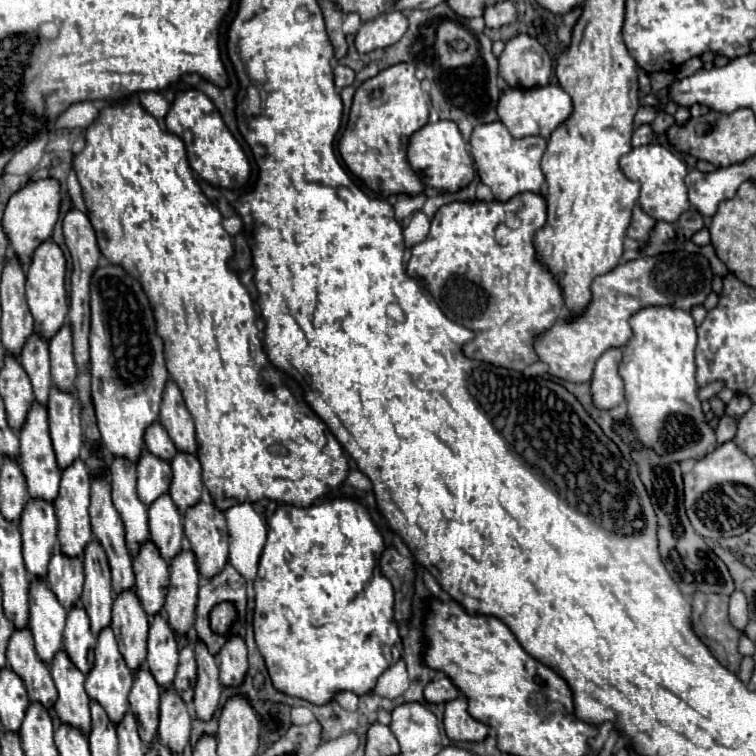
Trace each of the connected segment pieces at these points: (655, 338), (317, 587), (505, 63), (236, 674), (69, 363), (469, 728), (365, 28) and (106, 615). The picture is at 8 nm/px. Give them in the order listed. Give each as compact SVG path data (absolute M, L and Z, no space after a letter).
M646 306L630 318L634 336L624 346L620 376L626 386L628 416L642 444L666 460L698 460L714 446L714 428L704 422L694 380L696 324L690 312L674 306Z
M336 498L330 502L318 502L308 508L302 506L280 506L274 516L268 520L268 540L260 556L260 566L258 566L258 576L254 580L254 636L258 650L266 662L268 674L272 678L272 684L276 690L288 694L288 696L298 696L302 700L308 700L312 704L326 704L332 700L332 696L340 690L350 690L356 694L368 694L374 690L378 676L392 666L394 662L400 660L402 656L402 640L398 634L398 626L392 624L394 620L394 590L390 580L380 572L380 556L384 552L384 538L374 526L368 510L350 498Z
M518 34L506 42L504 52L500 54L500 74L508 82L508 86L520 86L520 88L532 88L536 84L548 84L552 74L552 60L546 52L546 48L528 34Z
M230 636L222 650L218 652L218 666L220 666L220 682L226 686L240 686L246 670L246 644L240 636Z
M64 324L52 338L50 338L50 364L52 364L52 380L58 388L74 392L76 380L76 366L72 358L72 328Z
M456 698L446 702L444 730L454 742L480 742L488 734L488 726L468 714L468 700Z
M386 12L378 18L364 22L356 34L358 52L372 52L376 48L388 48L396 44L408 30L408 20L402 12Z
M92 540L84 550L84 592L82 608L90 616L92 632L100 632L104 624L110 624L112 610L112 584L110 584L110 566L104 548Z

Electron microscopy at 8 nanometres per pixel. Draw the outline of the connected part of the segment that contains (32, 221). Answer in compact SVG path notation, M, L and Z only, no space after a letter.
M42 178L42 180L32 180L26 186L22 186L16 194L10 196L6 210L4 210L4 218L2 218L2 226L4 232L8 234L16 256L20 256L20 262L24 266L30 264L30 256L32 252L52 236L54 224L58 220L60 214L60 182L56 178Z

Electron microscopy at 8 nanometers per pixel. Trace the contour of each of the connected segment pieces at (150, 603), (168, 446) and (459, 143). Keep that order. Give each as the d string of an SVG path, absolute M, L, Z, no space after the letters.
M146 540L132 560L136 576L136 594L148 616L162 610L168 590L168 560L164 560L152 540Z
M154 422L152 426L148 426L148 430L144 434L144 444L146 444L148 452L156 452L156 456L160 456L162 460L168 460L168 462L178 452L160 422Z
M438 120L434 124L422 126L412 134L408 144L408 164L422 178L426 188L436 188L444 192L458 192L474 180L472 156L466 148L466 142L460 136L460 130L450 120Z

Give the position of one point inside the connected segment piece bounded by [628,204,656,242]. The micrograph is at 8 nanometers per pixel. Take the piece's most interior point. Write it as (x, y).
(641, 224)

